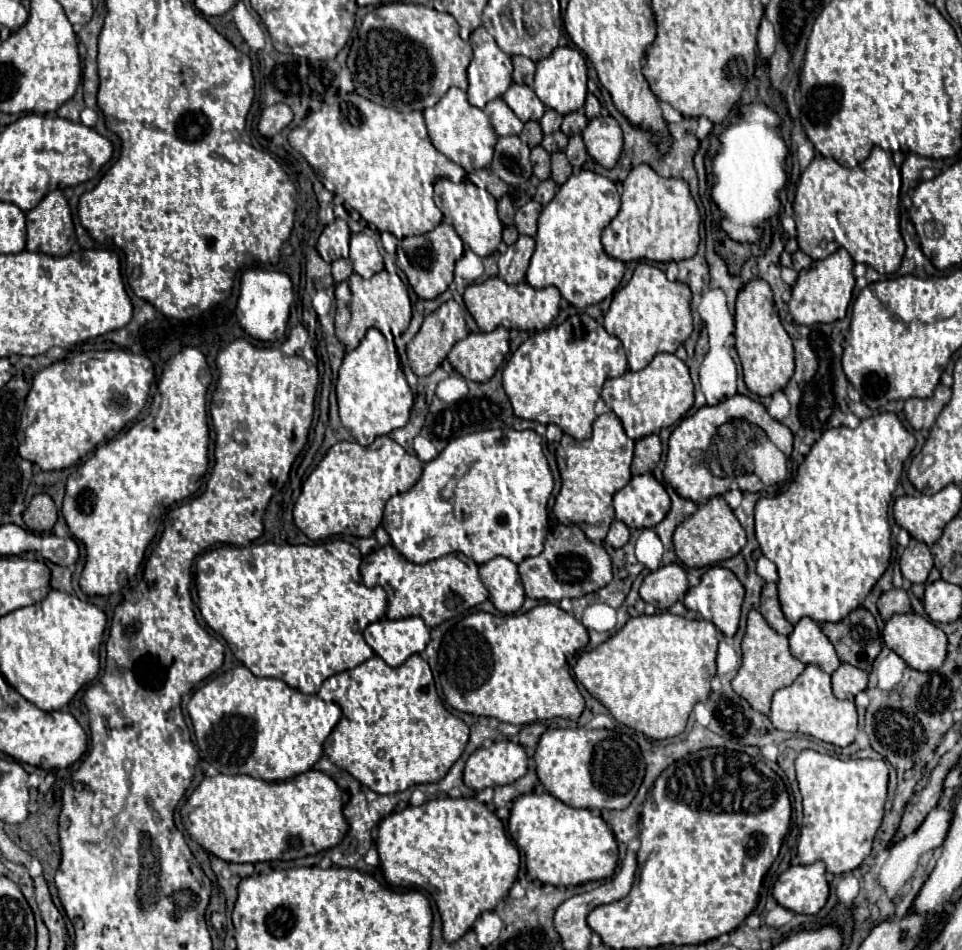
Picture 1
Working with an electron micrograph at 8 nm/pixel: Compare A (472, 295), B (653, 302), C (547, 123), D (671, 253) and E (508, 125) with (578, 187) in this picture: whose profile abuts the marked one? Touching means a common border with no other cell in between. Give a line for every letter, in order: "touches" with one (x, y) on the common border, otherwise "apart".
A: touches (545, 287)
B: touches (616, 289)
C: apart
D: touches (607, 225)
E: apart

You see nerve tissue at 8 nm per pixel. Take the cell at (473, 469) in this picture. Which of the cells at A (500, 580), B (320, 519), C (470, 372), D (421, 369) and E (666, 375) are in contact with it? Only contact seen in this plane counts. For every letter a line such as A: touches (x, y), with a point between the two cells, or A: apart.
A: touches (503, 557)
B: touches (400, 493)
C: apart
D: apart
E: apart

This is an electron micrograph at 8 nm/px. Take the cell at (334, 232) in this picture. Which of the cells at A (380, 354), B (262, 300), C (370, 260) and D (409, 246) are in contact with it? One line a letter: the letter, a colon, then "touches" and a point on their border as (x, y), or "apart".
A: apart
B: apart
C: touches (348, 246)
D: apart

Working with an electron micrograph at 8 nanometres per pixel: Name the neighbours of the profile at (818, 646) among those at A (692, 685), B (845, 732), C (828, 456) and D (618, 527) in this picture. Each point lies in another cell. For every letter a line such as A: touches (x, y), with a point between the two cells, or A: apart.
A: apart
B: touches (820, 666)
C: touches (807, 617)
D: apart

